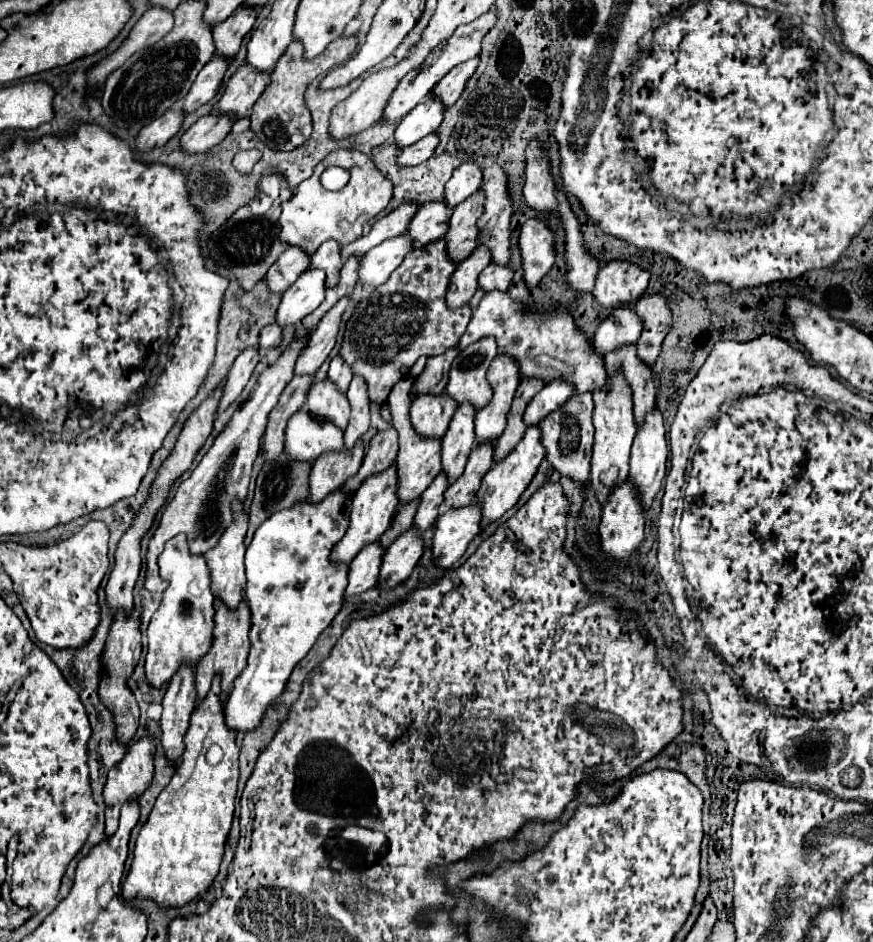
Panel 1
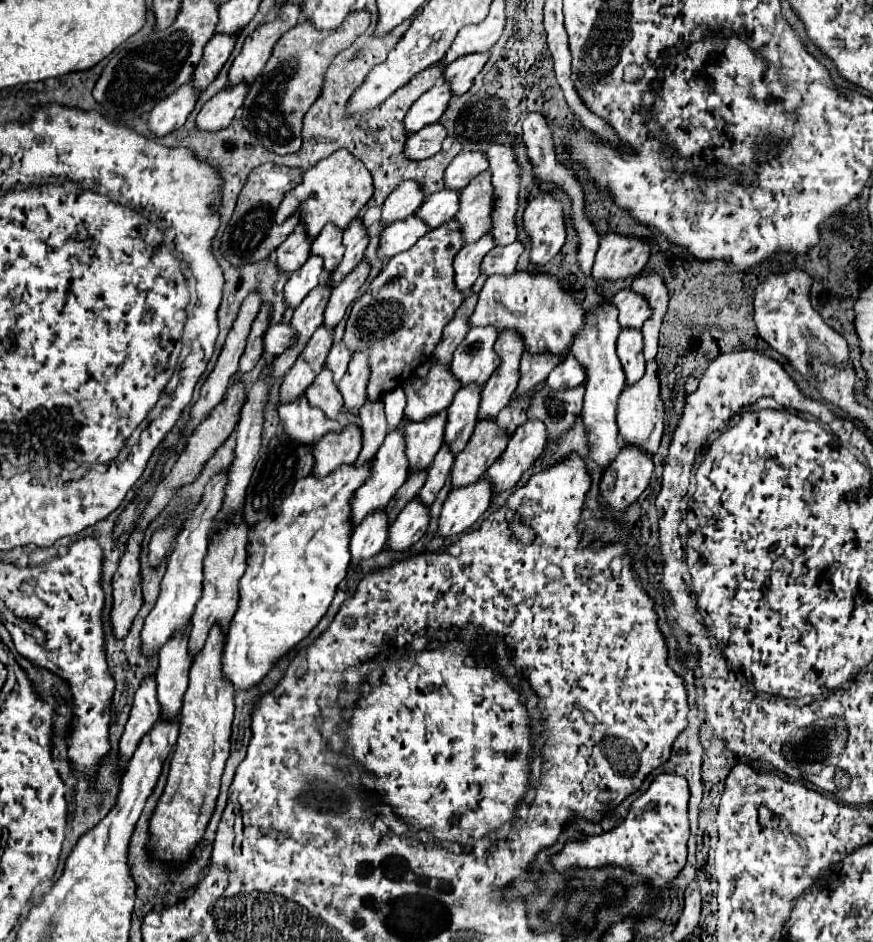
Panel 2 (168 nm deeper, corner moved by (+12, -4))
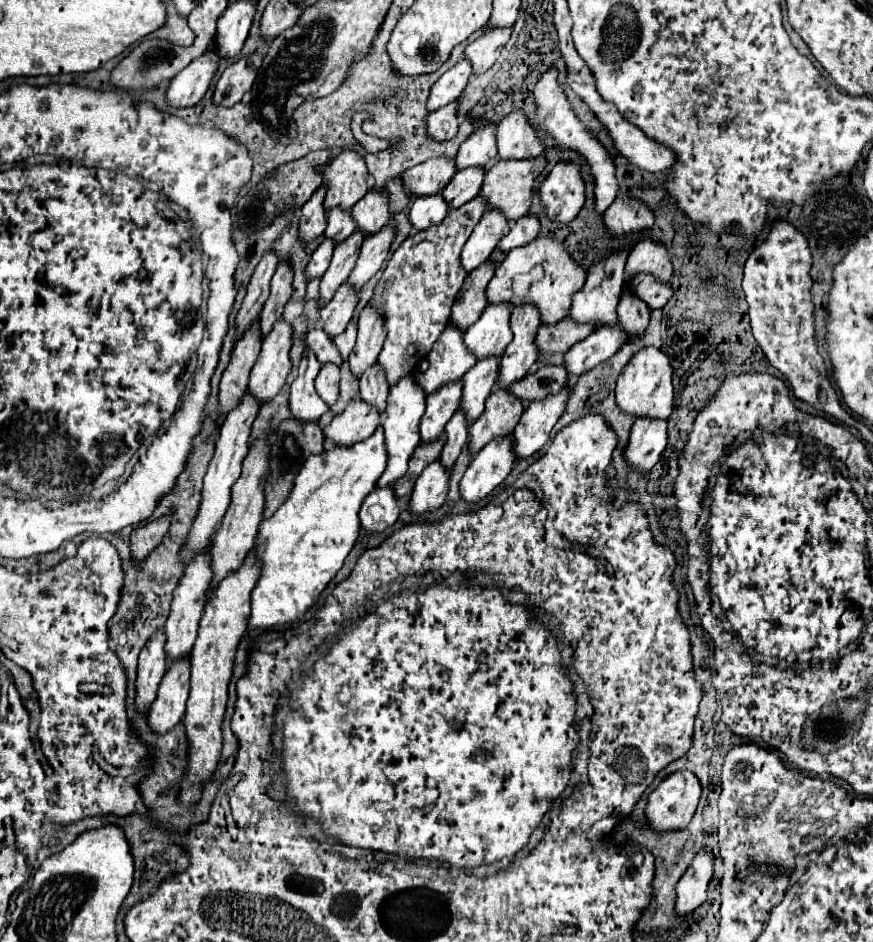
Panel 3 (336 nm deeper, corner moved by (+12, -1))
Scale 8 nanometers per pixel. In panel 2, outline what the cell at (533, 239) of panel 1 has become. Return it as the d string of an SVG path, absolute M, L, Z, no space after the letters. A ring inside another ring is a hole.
M552 195L532 199L524 209L522 227L530 237L530 263L536 267L548 263L566 239L560 201Z

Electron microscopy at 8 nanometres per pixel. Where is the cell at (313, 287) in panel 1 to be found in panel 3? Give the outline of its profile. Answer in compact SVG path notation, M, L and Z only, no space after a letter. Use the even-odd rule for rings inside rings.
M324 238L324 242L314 250L310 262L308 262L308 268L306 268L306 274L308 278L318 278L326 272L326 266L330 264L330 254L334 252L334 246L336 242L334 240L328 240Z

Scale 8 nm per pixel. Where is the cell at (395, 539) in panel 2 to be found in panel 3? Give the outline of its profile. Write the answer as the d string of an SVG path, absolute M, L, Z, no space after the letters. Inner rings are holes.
M438 460L426 466L426 470L414 484L414 492L410 498L412 512L416 516L422 516L422 512L440 508L448 494L448 480L450 480L450 470L442 470L442 464Z

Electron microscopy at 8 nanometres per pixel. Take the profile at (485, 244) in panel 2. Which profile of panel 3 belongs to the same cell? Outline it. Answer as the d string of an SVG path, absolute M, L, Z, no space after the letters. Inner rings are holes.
M496 208L486 210L462 250L462 266L472 272L480 264L484 264L506 232L510 232L510 222L506 220L506 216Z

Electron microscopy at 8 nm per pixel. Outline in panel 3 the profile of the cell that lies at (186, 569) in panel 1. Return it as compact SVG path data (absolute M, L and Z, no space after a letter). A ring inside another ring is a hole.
M246 390L246 394L240 398L238 406L228 412L228 416L224 418L222 426L220 426L220 436L216 440L216 452L208 464L208 472L204 476L204 490L202 490L202 504L200 504L200 512L194 520L194 526L190 530L190 538L186 540L180 556L184 560L184 564L188 564L194 554L198 554L212 538L212 534L216 532L228 504L230 504L230 488L232 484L238 480L240 470L242 470L242 460L248 454L248 440L250 440L250 432L252 432L252 422L256 420L260 410L260 402L254 400L254 396L250 394L250 390Z

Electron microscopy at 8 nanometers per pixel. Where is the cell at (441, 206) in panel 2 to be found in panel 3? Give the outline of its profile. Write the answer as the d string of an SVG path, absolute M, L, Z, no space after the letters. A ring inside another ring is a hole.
M466 168L458 170L450 184L442 190L444 200L450 204L450 208L460 208L464 202L470 202L472 198L478 196L482 182L484 182L484 172L486 168Z

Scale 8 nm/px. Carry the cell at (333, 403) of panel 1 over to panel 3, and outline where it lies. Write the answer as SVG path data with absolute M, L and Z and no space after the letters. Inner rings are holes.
M330 362L324 364L316 378L316 390L328 406L332 406L338 400L338 382L340 382L340 368Z

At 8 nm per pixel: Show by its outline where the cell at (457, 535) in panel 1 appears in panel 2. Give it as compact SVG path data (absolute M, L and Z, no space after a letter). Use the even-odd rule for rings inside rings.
M482 477L478 483L452 489L442 505L438 519L438 533L442 537L456 537L468 531L490 505L490 483Z

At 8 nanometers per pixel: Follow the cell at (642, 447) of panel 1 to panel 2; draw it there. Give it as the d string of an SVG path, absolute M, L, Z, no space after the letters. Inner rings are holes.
M650 361L646 365L644 377L636 385L626 387L618 399L618 431L624 445L638 445L648 455L658 453L662 431L664 431L664 405L660 401L656 369L658 369L656 361Z

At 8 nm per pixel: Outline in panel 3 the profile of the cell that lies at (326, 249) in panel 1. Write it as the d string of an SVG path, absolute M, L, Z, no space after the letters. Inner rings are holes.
M332 208L328 212L328 228L324 232L326 238L332 238L336 242L346 240L354 232L354 218L350 218L350 212L342 208Z

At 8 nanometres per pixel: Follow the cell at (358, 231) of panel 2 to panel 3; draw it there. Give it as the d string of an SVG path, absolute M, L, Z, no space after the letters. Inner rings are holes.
M370 188L368 194L360 202L354 204L352 216L358 224L356 230L360 230L364 236L370 236L370 234L378 232L390 220L386 190Z

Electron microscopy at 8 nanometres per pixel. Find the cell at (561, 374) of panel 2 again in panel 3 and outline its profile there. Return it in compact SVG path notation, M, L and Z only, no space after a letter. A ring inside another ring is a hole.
M598 326L590 336L582 342L574 344L566 352L566 370L568 374L580 376L600 362L614 356L620 346L626 344L626 334L622 334L622 326Z

